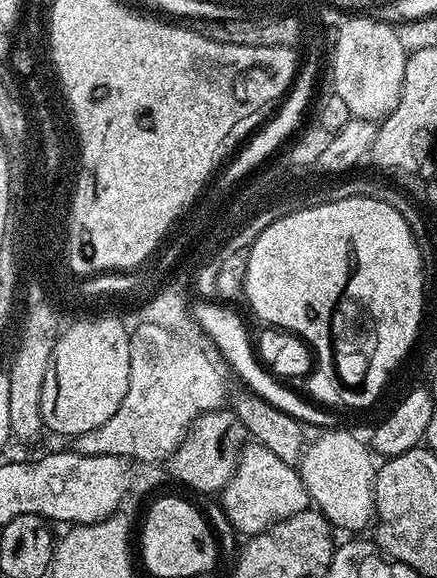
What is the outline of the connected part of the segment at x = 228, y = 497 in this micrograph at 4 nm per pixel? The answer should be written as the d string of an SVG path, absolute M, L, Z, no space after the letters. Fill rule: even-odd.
M250 441L242 448L238 468L220 492L222 511L242 537L258 535L272 524L292 517L311 506L310 494L301 475L291 464L280 461L264 445Z

